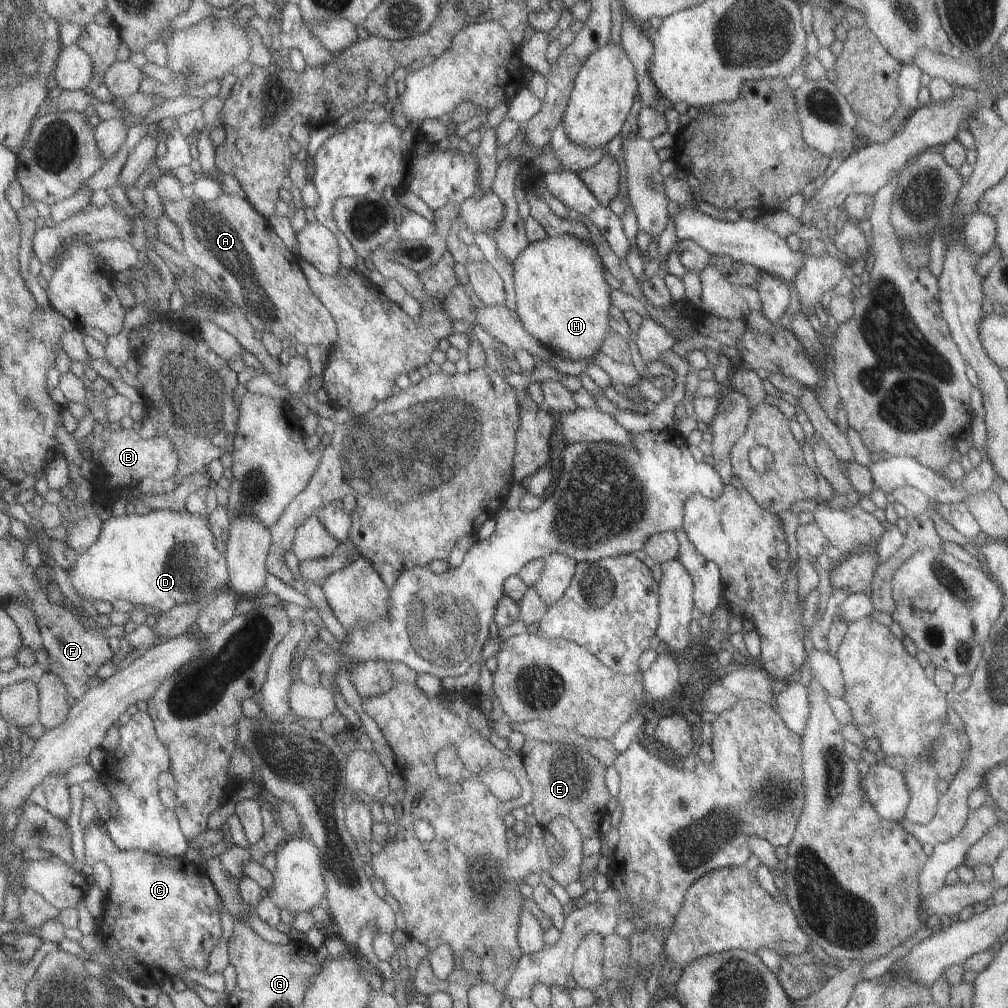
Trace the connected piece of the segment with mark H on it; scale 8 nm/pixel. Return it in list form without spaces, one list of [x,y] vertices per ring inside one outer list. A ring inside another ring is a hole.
[[[568,234],[545,236],[537,242],[528,243],[511,263],[512,285],[516,298],[514,311],[521,326],[535,340],[570,361],[591,358],[609,329],[607,313],[610,305],[610,288],[603,279],[605,270],[594,246]]]

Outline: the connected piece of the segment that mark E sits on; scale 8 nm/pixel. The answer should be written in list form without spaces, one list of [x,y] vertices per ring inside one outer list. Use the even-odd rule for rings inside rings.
[[[524,739],[519,756],[532,786],[530,804],[533,807],[533,813],[531,816],[537,820],[538,825],[545,828],[548,822],[555,817],[565,817],[577,827],[583,839],[597,837],[599,823],[605,815],[610,813],[610,806],[612,805],[612,798],[603,783],[606,768],[585,749],[565,743]]]

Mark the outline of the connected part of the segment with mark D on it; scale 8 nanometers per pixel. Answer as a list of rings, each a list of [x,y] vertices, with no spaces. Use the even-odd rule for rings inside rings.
[[[155,509],[150,510],[147,514],[130,514],[111,517],[101,531],[99,540],[91,546],[89,550],[78,555],[78,558],[73,566],[67,570],[69,581],[77,592],[82,601],[93,602],[93,600],[103,600],[111,603],[114,600],[122,599],[129,603],[143,604],[145,607],[158,608],[161,613],[168,613],[175,606],[183,603],[192,603],[199,600],[201,597],[206,597],[211,594],[219,594],[224,589],[229,588],[230,574],[228,569],[228,559],[225,553],[219,552],[219,548],[215,546],[217,537],[212,531],[210,520],[207,515],[199,515],[199,513],[188,513],[187,511],[168,511]]]

